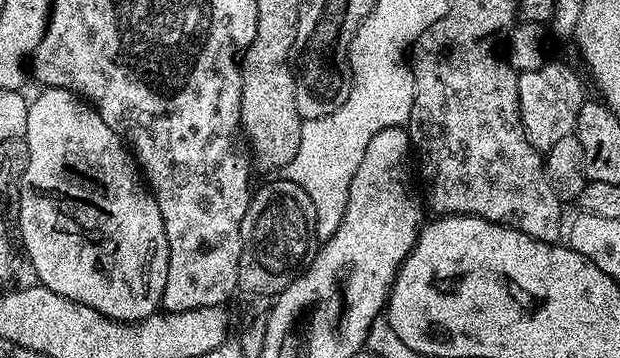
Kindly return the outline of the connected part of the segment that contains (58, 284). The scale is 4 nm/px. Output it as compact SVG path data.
M56 86L40 89L36 98L29 102L29 124L26 140L29 144L29 164L25 168L25 176L19 181L19 234L23 237L23 250L35 269L38 285L49 288L69 300L77 300L105 316L118 322L139 322L143 318L156 313L160 309L165 280L169 272L169 240L165 236L165 220L161 216L161 208L157 208L157 200L151 195L150 189L129 149L128 143L101 116L95 107L88 104L78 94L70 90L62 90Z

